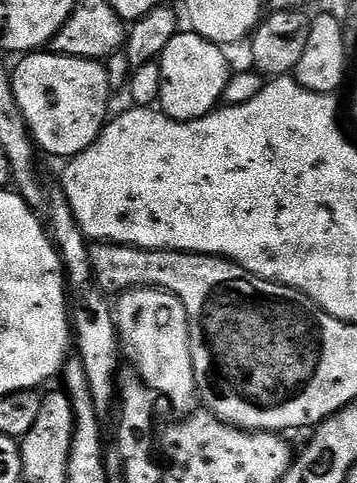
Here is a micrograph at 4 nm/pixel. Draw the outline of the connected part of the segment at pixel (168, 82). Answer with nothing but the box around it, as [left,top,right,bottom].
[161,30,232,120]

